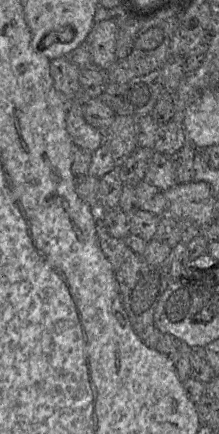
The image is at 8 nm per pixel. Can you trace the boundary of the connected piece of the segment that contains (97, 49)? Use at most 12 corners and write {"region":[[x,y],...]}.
{"region":[[95,23],[86,43],[93,64],[116,60],[117,24]]}

